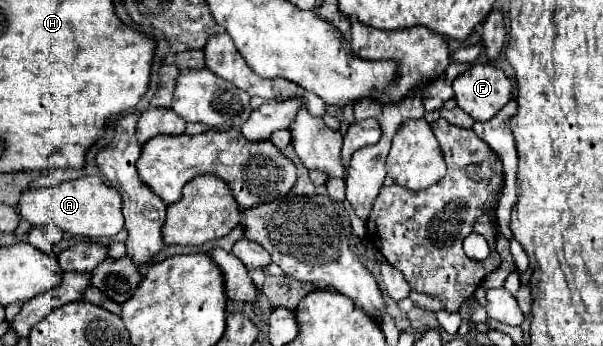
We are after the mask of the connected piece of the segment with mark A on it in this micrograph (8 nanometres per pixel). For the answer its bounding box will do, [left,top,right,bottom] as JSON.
[19,177,123,237]

